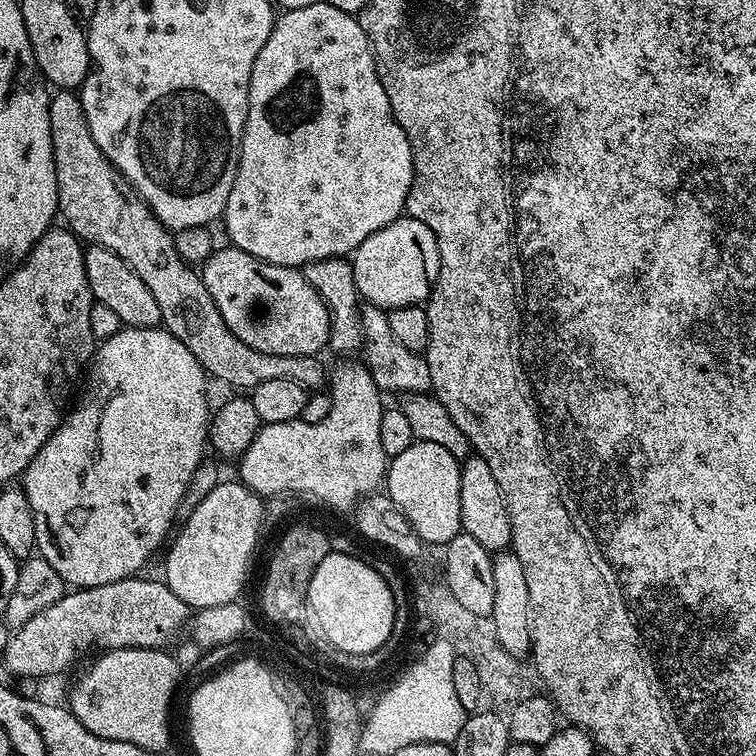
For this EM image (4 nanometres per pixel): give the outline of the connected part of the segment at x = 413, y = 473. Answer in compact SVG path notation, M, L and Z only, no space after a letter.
M418 439L388 461L387 496L397 504L425 545L447 546L462 530L458 502L461 471L461 461L456 460L450 450Z

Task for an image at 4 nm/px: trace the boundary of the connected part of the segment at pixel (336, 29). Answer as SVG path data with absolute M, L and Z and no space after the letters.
M326 2L306 6L303 10L281 11L270 30L270 38L266 38L266 46L262 46L262 50L258 50L258 58L254 58L254 70L250 74L250 102L244 123L244 137L240 140L240 161L222 217L222 225L232 239L229 240L231 247L246 250L246 254L271 264L298 269L322 258L351 257L356 248L362 246L370 234L374 234L374 230L382 230L382 226L390 226L390 222L405 215L406 198L410 194L415 173L412 147L406 138L406 130L398 126L390 110L390 98L386 98L386 90L378 78L376 59L359 19L353 13L337 10Z

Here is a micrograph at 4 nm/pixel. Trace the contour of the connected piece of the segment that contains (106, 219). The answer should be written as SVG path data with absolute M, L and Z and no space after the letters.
M72 90L53 91L48 101L48 109L54 170L58 182L58 212L62 220L64 216L63 223L75 232L81 241L114 250L114 254L125 260L130 270L134 270L134 274L138 274L138 278L146 282L150 294L154 294L154 299L158 302L160 324L167 328L170 334L174 334L174 338L178 338L178 342L182 342L182 346L186 346L186 350L190 350L194 358L198 358L205 373L209 377L217 376L222 383L236 388L232 390L251 390L262 386L262 382L274 382L274 378L279 378L283 381L296 381L310 392L321 391L326 384L326 370L324 372L316 356L262 354L246 346L246 342L242 342L242 338L238 338L232 333L230 326L226 326L218 306L210 298L210 290L206 290L203 275L179 256L173 233L149 210L148 205L134 191L132 183L108 161L106 154L98 150L98 142L94 142L86 126L86 114L82 110L79 95Z

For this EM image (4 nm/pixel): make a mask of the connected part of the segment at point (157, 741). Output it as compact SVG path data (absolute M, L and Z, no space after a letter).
M158 648L105 651L77 678L67 707L90 734L160 754L168 744L168 707L180 680L180 664L170 653Z

